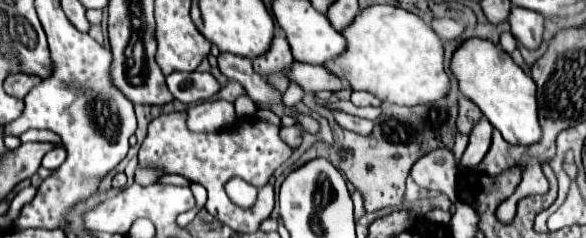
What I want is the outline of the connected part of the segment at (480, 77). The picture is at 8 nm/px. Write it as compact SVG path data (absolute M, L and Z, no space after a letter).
M479 38L463 42L453 54L451 72L459 80L461 94L479 106L483 116L491 122L493 128L503 134L509 144L533 146L541 140L535 82L499 46Z

